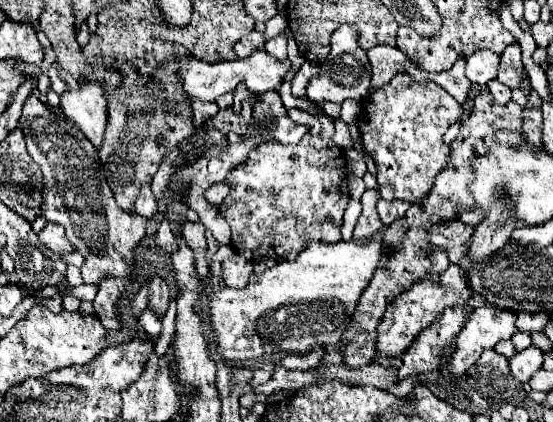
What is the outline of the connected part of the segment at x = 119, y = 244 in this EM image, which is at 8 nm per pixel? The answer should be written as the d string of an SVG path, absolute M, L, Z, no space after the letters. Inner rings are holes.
M34 93L24 103L20 129L24 131L28 153L44 177L40 203L42 215L48 221L64 225L68 239L82 255L86 255L86 261L82 265L84 283L100 285L94 299L96 315L104 321L104 327L118 331L122 329L122 323L118 317L116 301L130 285L130 271L134 265L132 249L136 249L140 239L146 235L147 219L136 213L126 213L118 207L114 193L110 191L102 173L98 149L70 119L62 119L62 115L54 113ZM106 273L114 277L102 277Z

